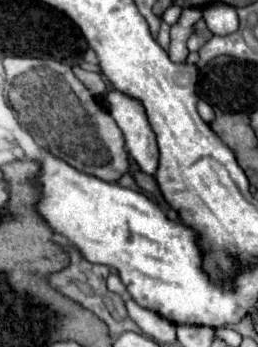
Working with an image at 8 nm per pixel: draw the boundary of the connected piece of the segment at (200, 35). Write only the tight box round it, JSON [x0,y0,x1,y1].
[187,19,211,51]

